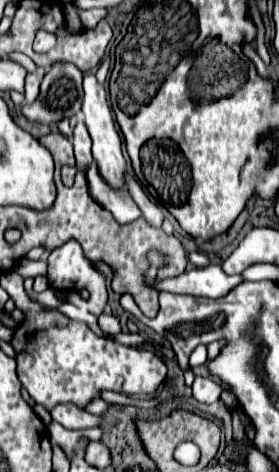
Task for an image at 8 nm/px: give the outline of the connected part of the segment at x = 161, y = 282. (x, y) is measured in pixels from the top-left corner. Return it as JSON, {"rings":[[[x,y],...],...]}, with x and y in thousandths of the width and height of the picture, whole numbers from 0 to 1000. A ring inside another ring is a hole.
{"rings":[[[789,561],[688,570],[616,591],[566,591],[545,570],[516,578],[516,600],[566,621],[595,617],[595,621],[645,621],[645,625],[746,629],[746,633],[803,629],[803,621],[817,621],[860,595],[867,595],[860,583],[810,583]]]}

